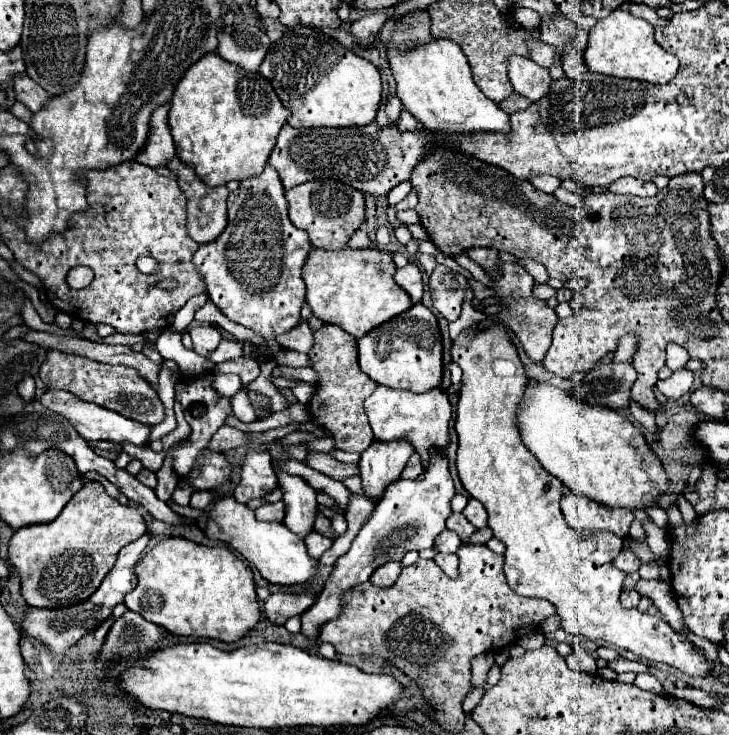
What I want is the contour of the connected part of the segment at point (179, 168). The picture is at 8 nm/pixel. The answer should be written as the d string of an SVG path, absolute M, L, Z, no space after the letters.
M177 157L171 159L167 163L167 167L177 175L177 183L179 183L181 191L187 197L187 231L189 231L189 237L193 241L197 241L199 245L215 241L215 237L219 237L219 233L227 227L227 207L225 207L225 201L227 201L229 189L227 187L217 187L217 189L207 187L193 173L191 165L183 165L183 161L179 161Z

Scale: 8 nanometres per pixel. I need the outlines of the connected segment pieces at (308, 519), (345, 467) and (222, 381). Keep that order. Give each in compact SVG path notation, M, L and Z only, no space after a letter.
M275 467L279 477L279 487L285 491L283 501L287 507L285 527L289 527L301 541L313 531L315 515L317 515L317 495L315 491L299 477L287 475Z
M307 451L305 463L311 465L315 471L325 473L325 475L329 475L333 479L339 479L339 481L343 481L351 475L359 475L359 465L357 463L339 463L331 455L317 453L317 451Z
M217 373L213 385L215 385L215 389L217 389L217 393L219 393L221 397L231 399L231 397L239 391L241 379L239 379L239 375L219 375L219 373Z

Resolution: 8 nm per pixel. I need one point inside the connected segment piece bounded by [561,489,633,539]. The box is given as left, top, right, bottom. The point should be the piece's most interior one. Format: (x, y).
(585, 516)

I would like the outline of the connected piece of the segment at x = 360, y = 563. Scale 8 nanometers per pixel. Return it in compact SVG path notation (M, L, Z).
M441 451L431 453L431 463L425 469L425 479L419 481L399 479L391 483L381 501L375 505L373 513L369 515L369 521L361 527L359 535L353 539L351 549L337 559L315 605L309 607L305 613L301 613L303 625L301 633L309 641L317 641L323 623L333 621L333 617L339 617L343 609L343 593L347 593L347 589L365 583L379 565L387 561L401 561L401 557L407 551L421 551L431 547L435 537L445 529L445 519L451 515L453 495L455 487L447 469L447 457Z

